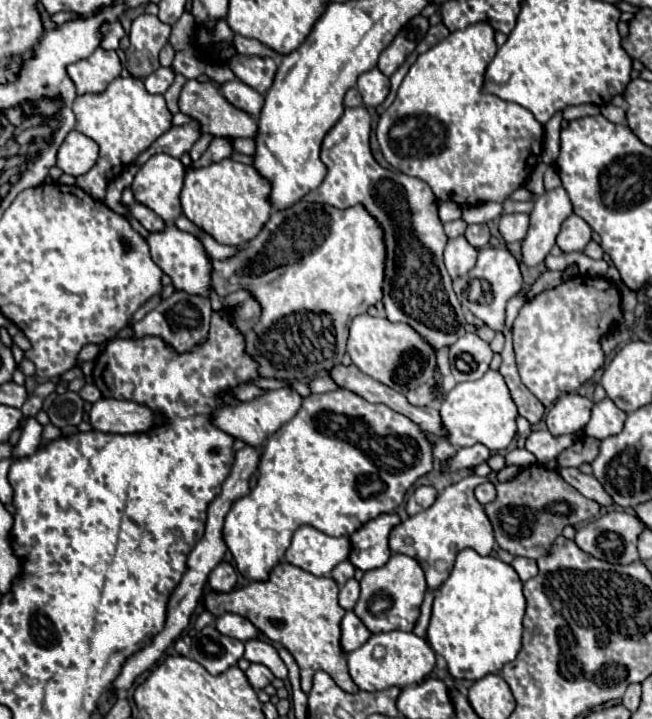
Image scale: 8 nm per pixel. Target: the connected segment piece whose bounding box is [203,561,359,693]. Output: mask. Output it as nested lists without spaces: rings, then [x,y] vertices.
[[[281,561],[269,571],[267,581],[249,581],[245,587],[233,589],[229,593],[211,591],[203,597],[203,605],[215,617],[221,617],[225,611],[243,615],[271,641],[281,643],[295,657],[301,669],[303,693],[311,691],[313,673],[319,669],[329,673],[343,691],[357,693],[359,689],[349,677],[347,657],[341,651],[339,623],[345,615],[345,609],[341,609],[337,603],[337,593],[339,587],[331,577],[315,577],[301,567]]]

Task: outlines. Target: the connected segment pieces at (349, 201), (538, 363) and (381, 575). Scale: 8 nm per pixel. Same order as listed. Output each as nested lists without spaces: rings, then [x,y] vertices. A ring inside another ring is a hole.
[[[363,105],[345,107],[341,119],[327,131],[321,145],[321,161],[327,167],[327,177],[303,199],[327,203],[339,209],[363,203],[385,231],[387,269],[383,305],[387,319],[409,323],[435,349],[453,345],[457,337],[465,335],[465,313],[443,265],[447,235],[443,233],[443,223],[437,215],[437,199],[425,181],[383,169],[371,155],[369,133],[369,111]]]
[[[571,277],[521,307],[513,323],[513,349],[523,385],[549,409],[563,393],[575,393],[603,367],[601,339],[623,321],[621,293],[605,277]]]
[[[393,553],[391,559],[383,567],[365,571],[365,575],[361,579],[361,595],[359,595],[357,605],[353,607],[353,613],[363,621],[363,625],[371,633],[393,631],[393,629],[411,631],[419,617],[419,607],[423,603],[425,591],[427,591],[427,583],[425,583],[421,565],[413,557]],[[395,599],[397,599],[397,617],[407,621],[403,625],[395,623]]]

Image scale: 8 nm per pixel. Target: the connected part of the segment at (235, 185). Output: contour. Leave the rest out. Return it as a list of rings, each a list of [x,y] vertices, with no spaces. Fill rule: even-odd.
[[[223,159],[201,169],[187,169],[185,185],[181,191],[181,207],[183,215],[205,233],[209,233],[215,241],[239,247],[257,237],[257,233],[269,219],[269,191],[269,181],[265,181],[251,165]]]

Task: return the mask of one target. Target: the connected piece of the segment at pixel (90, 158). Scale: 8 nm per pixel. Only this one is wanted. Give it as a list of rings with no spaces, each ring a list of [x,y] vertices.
[[[71,131],[59,147],[57,167],[67,175],[79,177],[87,173],[97,161],[97,143],[79,131]]]

